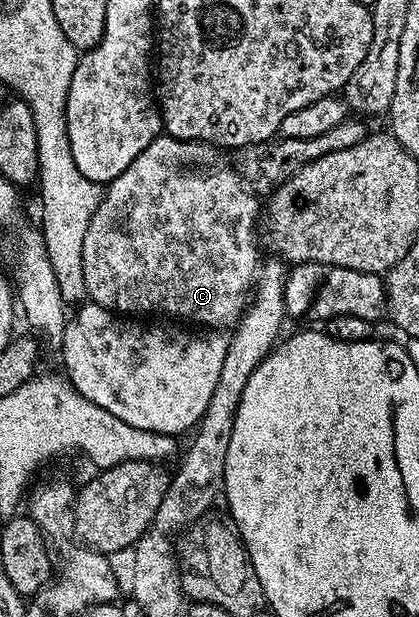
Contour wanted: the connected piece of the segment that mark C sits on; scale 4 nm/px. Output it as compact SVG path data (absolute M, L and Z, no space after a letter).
M166 133L160 134L139 156L133 160L123 173L106 184L97 209L89 221L89 229L83 242L83 269L87 299L101 305L106 311L114 311L123 317L147 317L143 315L168 315L171 319L184 319L187 323L204 323L207 329L221 326L230 328L240 322L245 311L243 294L252 290L261 267L259 251L255 248L255 222L259 219L259 203L255 195L243 184L243 179L231 168L231 159L222 146L196 141L194 139L175 139Z

